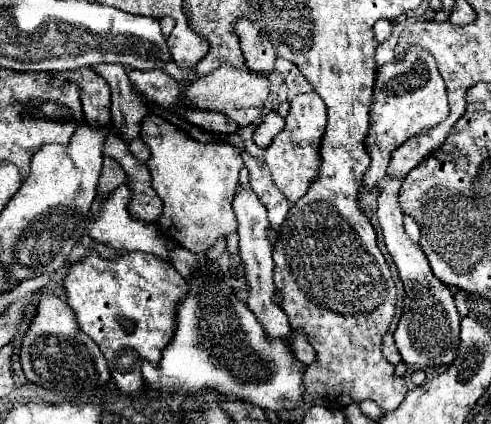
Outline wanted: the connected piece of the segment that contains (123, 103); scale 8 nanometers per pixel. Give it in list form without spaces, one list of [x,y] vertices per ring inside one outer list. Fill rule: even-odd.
[[[100,64],[94,68],[110,84],[112,92],[112,126],[124,142],[140,136],[140,122],[148,114],[146,102],[134,92],[126,70],[120,64]]]

